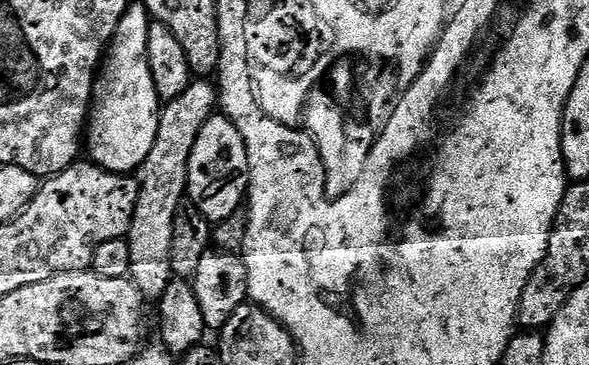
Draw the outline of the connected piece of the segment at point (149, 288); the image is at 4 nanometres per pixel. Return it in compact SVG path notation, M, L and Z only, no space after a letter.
M205 77L194 78L189 87L183 89L183 93L179 93L179 97L168 100L162 106L159 129L155 133L155 145L151 145L151 153L147 153L145 163L139 168L141 188L127 236L131 249L131 269L128 278L132 279L135 286L145 294L146 300L160 300L161 295L167 290L174 278L171 269L171 229L175 225L175 213L181 208L187 195L191 149L195 149L195 137L199 137L199 129L203 129L203 125L217 110L218 88Z

